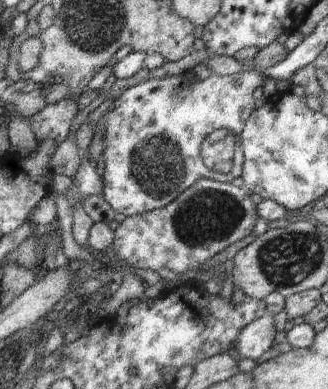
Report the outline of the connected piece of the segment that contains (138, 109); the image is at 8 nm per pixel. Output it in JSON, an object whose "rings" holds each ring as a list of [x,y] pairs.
{"rings":[[[248,70],[248,72],[240,72],[240,74],[232,74],[232,75],[223,75],[217,76],[216,74],[212,74],[206,80],[200,80],[195,76],[193,71],[186,71],[183,74],[179,74],[178,76],[168,76],[164,78],[152,78],[152,80],[145,80],[136,86],[131,86],[127,88],[124,92],[122,92],[122,96],[116,98],[112,105],[108,108],[107,113],[102,117],[105,121],[104,127],[104,142],[105,147],[102,152],[102,156],[104,157],[104,172],[102,172],[102,196],[104,200],[113,208],[117,213],[122,213],[125,217],[142,215],[146,212],[152,212],[154,210],[164,208],[176,200],[184,190],[187,190],[190,186],[194,185],[194,182],[197,182],[199,179],[208,179],[214,180],[220,183],[232,183],[232,181],[240,177],[242,174],[242,158],[234,158],[234,168],[230,170],[228,174],[220,174],[210,170],[210,168],[206,167],[201,156],[201,146],[203,140],[208,136],[208,134],[214,132],[215,130],[220,130],[221,128],[225,128],[226,130],[230,130],[237,138],[240,135],[240,132],[244,129],[244,124],[246,124],[246,120],[250,118],[252,112],[255,110],[255,99],[254,92],[260,86],[263,86],[264,82],[266,82],[267,78],[262,76],[258,70]]]}

